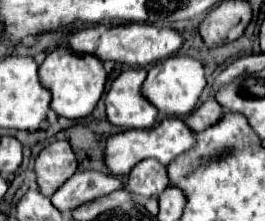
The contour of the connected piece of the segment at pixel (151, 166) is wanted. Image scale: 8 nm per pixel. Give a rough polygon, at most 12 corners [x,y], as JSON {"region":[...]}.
{"region":[[156,158],[138,162],[128,188],[144,198],[168,186],[166,166]]}

